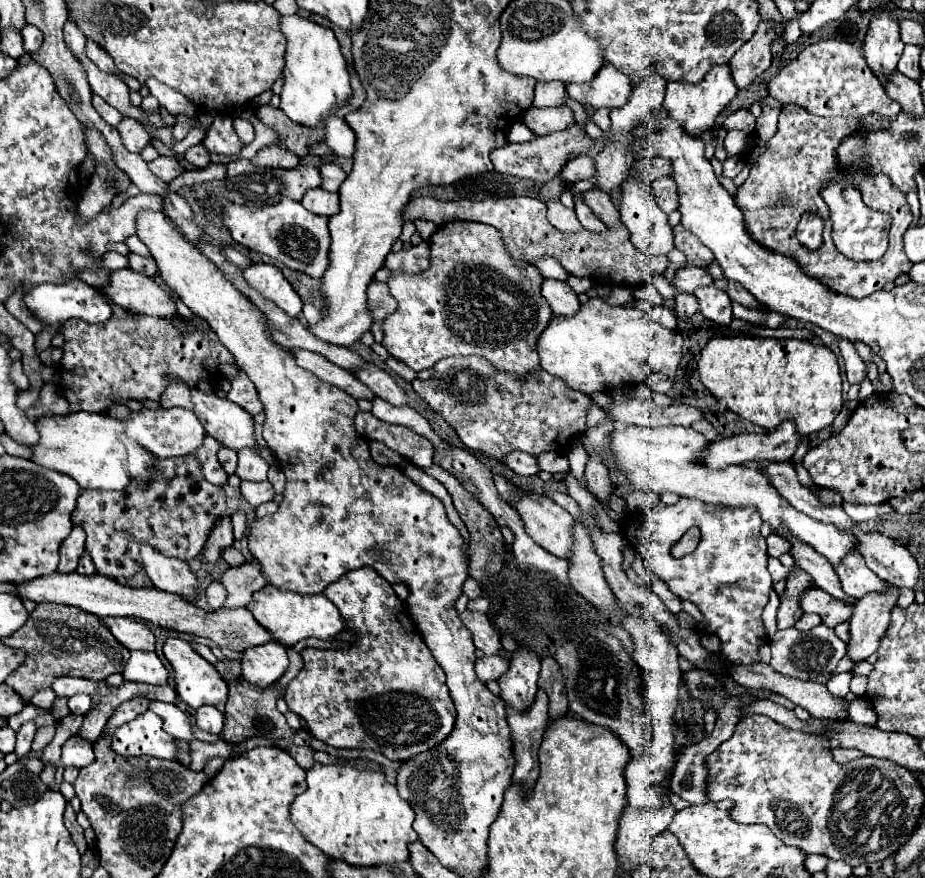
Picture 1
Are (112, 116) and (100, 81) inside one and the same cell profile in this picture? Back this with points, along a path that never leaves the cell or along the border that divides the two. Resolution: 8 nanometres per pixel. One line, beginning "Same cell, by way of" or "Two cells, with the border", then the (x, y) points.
Two cells, with the border (93, 94), (101, 96), (106, 102), (108, 102), (108, 104), (111, 104), (114, 108), (117, 108), (125, 117)

